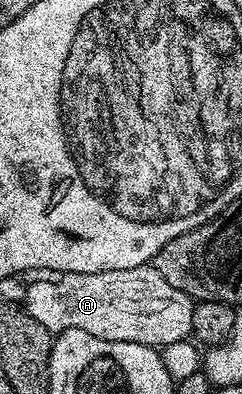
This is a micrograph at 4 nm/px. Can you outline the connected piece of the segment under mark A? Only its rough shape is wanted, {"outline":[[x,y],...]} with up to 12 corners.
{"outline":[[152,265],[36,281],[26,312],[155,349],[191,338],[195,300]]}

